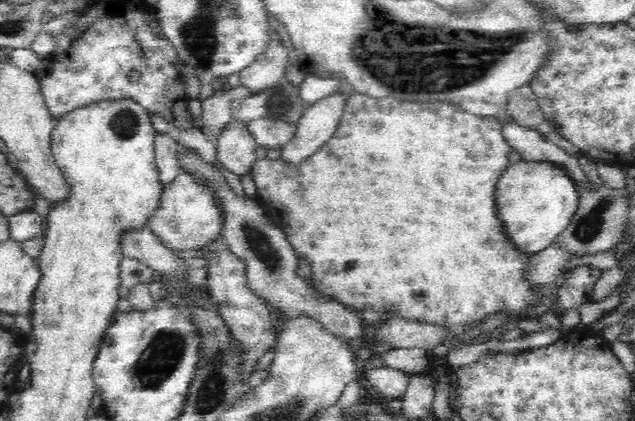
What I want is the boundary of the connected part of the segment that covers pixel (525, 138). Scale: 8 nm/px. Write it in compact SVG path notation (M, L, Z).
M512 119L502 124L502 135L512 150L520 152L523 160L555 162L568 173L568 177L574 180L578 190L588 189L591 186L578 163L579 159L562 150L560 146L546 141L540 130L525 128Z

